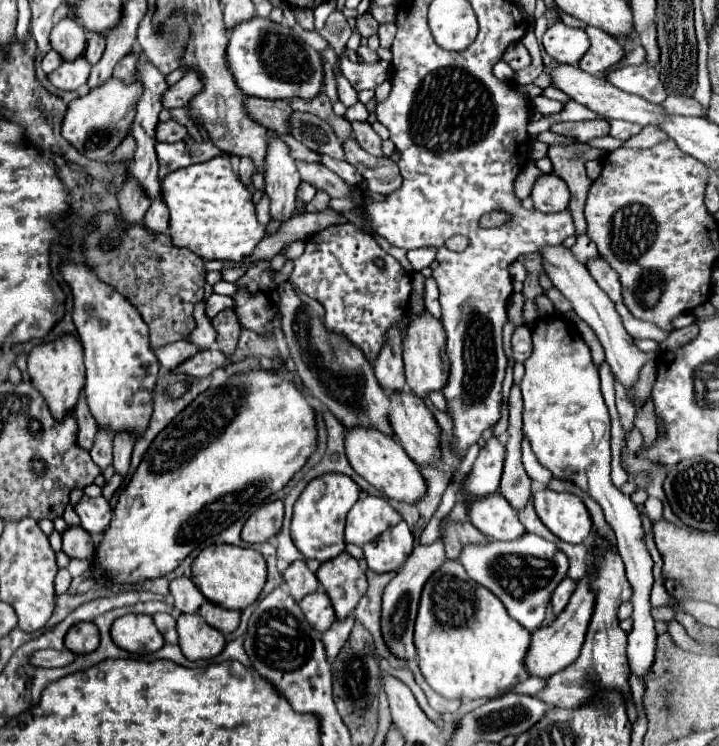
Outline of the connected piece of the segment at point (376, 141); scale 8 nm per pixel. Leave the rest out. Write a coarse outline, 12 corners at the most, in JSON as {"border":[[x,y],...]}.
{"border":[[351,121],[357,143],[381,157],[381,137],[365,121]]}

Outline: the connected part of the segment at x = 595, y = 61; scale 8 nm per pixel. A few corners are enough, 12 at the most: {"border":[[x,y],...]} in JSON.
{"border":[[587,27],[591,47],[579,61],[597,75],[621,61],[623,45],[597,27]]}

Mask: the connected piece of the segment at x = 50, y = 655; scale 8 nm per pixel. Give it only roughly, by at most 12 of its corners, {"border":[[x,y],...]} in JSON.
{"border":[[63,649],[35,651],[31,661],[37,667],[65,667],[75,653]]}

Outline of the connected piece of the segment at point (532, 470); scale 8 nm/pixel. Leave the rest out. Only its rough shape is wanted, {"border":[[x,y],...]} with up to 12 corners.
{"border":[[525,435],[521,439],[523,465],[533,481],[547,485],[549,469],[537,461]]}

